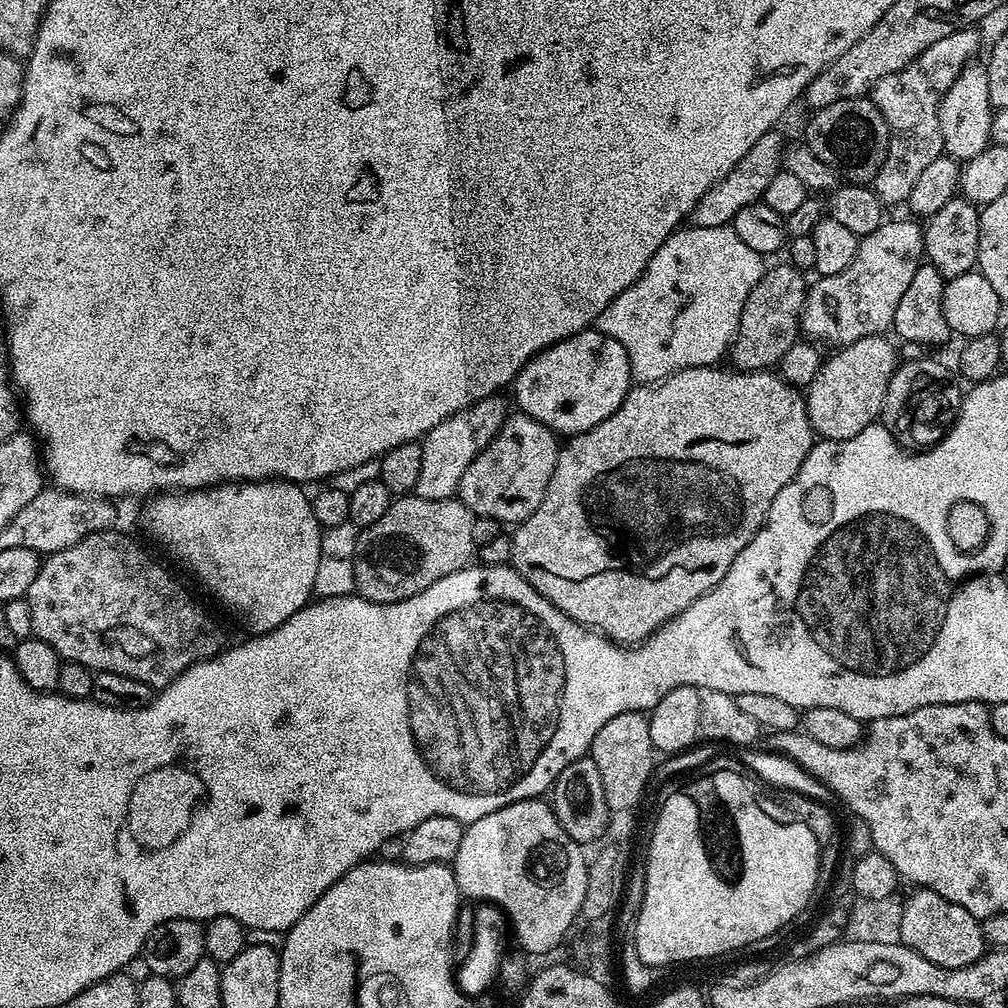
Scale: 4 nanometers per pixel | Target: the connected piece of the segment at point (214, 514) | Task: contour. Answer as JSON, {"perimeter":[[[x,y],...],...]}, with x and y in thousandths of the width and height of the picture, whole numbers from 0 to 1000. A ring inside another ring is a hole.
{"perimeter":[[[243,476],[241,478],[227,478],[225,480],[211,480],[209,484],[205,486],[172,486],[170,488],[160,488],[158,490],[152,491],[150,495],[146,497],[147,500],[143,504],[143,524],[172,552],[175,556],[180,556],[188,566],[194,570],[194,575],[215,595],[218,599],[223,599],[228,606],[234,611],[239,611],[240,614],[246,618],[247,628],[257,629],[259,627],[271,627],[276,621],[280,621],[280,617],[284,617],[284,613],[288,613],[288,609],[292,609],[296,605],[300,605],[303,601],[308,598],[312,591],[312,569],[315,569],[315,558],[316,558],[316,544],[317,544],[317,533],[319,525],[315,514],[312,514],[312,506],[310,505],[310,498],[307,489],[302,489],[303,485],[297,480],[291,480],[289,476]]]}

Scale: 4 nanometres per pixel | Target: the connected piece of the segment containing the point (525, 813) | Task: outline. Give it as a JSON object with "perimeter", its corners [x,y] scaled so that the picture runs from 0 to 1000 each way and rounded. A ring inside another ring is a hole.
{"perimeter":[[[539,793],[515,794],[463,818],[458,827],[458,839],[454,839],[454,847],[446,860],[452,868],[457,890],[464,892],[465,889],[469,895],[491,898],[505,914],[508,912],[512,933],[521,940],[521,945],[544,944],[559,935],[560,928],[566,923],[567,916],[572,916],[577,903],[583,870],[579,845],[580,842],[558,823],[554,812]]]}

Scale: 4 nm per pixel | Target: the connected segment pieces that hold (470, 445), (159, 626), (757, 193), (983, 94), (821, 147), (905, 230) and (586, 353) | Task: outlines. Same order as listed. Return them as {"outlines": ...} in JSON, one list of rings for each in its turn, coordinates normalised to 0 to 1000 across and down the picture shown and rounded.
{"outlines":[[[[496,391],[483,393],[462,407],[454,407],[419,434],[419,466],[415,470],[412,491],[428,496],[446,496],[453,491],[458,470],[466,458],[470,458],[472,451],[492,434],[506,412],[504,401],[498,394]]],[[[115,527],[94,528],[73,538],[73,542],[65,542],[65,546],[49,548],[43,553],[38,565],[38,573],[34,573],[26,592],[30,601],[32,630],[37,631],[42,637],[46,637],[46,641],[54,641],[61,656],[77,657],[81,661],[90,663],[92,668],[125,669],[125,673],[137,673],[137,677],[145,677],[151,684],[158,685],[171,675],[176,675],[189,659],[194,659],[198,655],[207,655],[209,651],[213,651],[215,647],[219,646],[220,638],[218,639],[217,633],[210,628],[210,615],[194,600],[193,593],[157,557],[150,556],[129,533],[122,532],[121,529]]],[[[767,129],[760,132],[736,157],[720,177],[716,177],[688,204],[685,215],[685,222],[688,226],[699,226],[700,224],[716,224],[717,222],[725,223],[728,212],[736,208],[736,204],[744,204],[751,200],[757,199],[760,192],[760,185],[768,178],[768,173],[775,170],[776,167],[776,146],[774,147],[773,130]]],[[[961,62],[950,73],[946,85],[942,85],[933,97],[933,132],[939,154],[949,161],[966,158],[979,147],[984,137],[984,113],[982,89],[978,86],[976,63]]],[[[854,97],[852,99],[832,99],[818,107],[809,108],[805,112],[806,116],[802,119],[802,124],[798,127],[800,146],[819,165],[828,167],[830,172],[838,180],[848,184],[860,184],[871,173],[871,169],[877,160],[877,154],[881,148],[881,126],[875,117],[875,113],[865,102],[864,98]]],[[[878,217],[866,231],[852,235],[853,243],[847,252],[847,260],[843,260],[839,268],[805,279],[802,294],[798,298],[798,308],[794,312],[794,323],[803,338],[813,339],[814,342],[836,343],[851,339],[855,335],[872,333],[885,325],[891,299],[895,296],[895,291],[903,285],[907,268],[911,268],[918,257],[916,225],[908,217],[900,217]]],[[[580,327],[555,337],[524,357],[512,372],[510,386],[512,401],[516,404],[513,406],[519,412],[538,419],[553,431],[565,434],[605,415],[605,411],[617,403],[628,381],[625,359],[617,339],[609,339],[609,335],[590,327]]]]}

